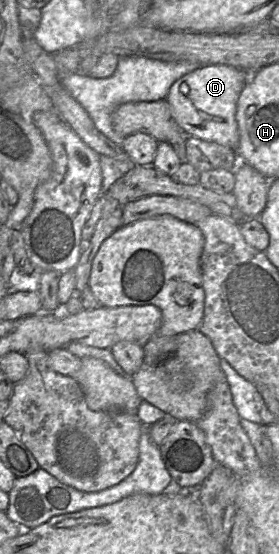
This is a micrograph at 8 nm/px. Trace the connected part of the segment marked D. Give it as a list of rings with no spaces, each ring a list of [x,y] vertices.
[[[223,64],[204,65],[176,80],[165,100],[175,122],[188,136],[235,150],[239,142],[237,102],[247,83],[248,73],[243,69]]]

